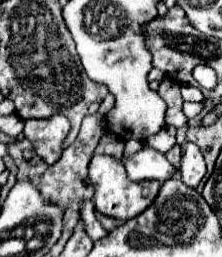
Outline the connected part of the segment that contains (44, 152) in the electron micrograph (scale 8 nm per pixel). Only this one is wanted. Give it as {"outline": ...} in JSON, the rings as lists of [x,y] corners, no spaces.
{"outline":[[[62,116],[46,120],[26,120],[24,136],[34,144],[36,154],[52,166],[62,156],[62,144],[70,132],[70,122]]]}

